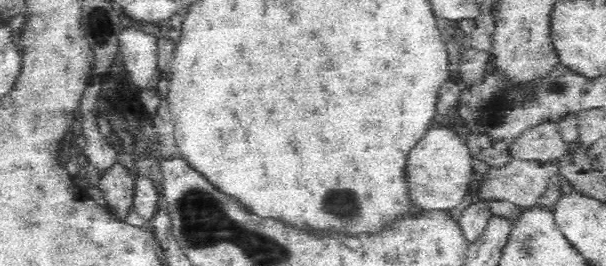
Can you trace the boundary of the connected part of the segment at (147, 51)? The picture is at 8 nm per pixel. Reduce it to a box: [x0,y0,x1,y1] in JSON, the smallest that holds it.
[117,26,157,87]

